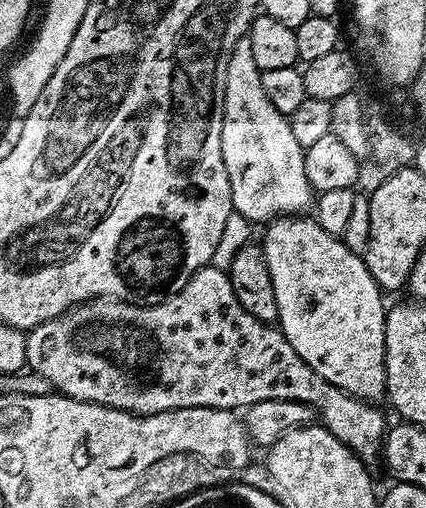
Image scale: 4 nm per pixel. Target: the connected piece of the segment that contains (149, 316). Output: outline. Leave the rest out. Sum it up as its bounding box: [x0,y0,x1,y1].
[27,263,387,467]

